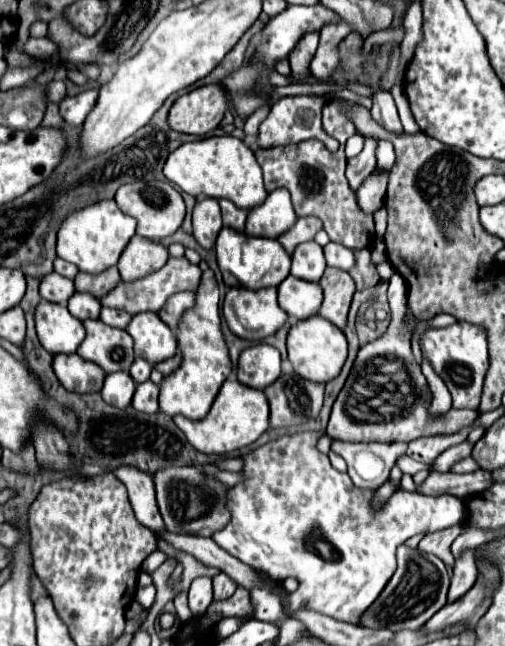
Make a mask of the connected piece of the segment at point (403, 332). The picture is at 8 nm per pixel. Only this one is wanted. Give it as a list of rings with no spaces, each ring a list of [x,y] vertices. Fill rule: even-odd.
[[[399,273],[394,274],[389,281],[387,293],[391,315],[388,331],[380,339],[360,347],[358,357],[352,365],[352,371],[346,379],[346,385],[332,407],[332,415],[326,427],[328,437],[332,439],[410,443],[420,437],[454,435],[462,431],[464,427],[470,427],[478,417],[478,411],[472,411],[472,409],[450,409],[448,413],[438,417],[430,415],[430,401],[432,401],[430,387],[426,377],[420,371],[418,361],[414,359],[414,353],[410,349],[412,333],[408,325],[404,323],[404,317],[409,312],[406,292],[408,286]],[[386,363],[390,365],[398,363],[398,371],[390,371],[388,375],[382,373],[382,367]],[[372,379],[386,379],[386,383],[372,381]]]

